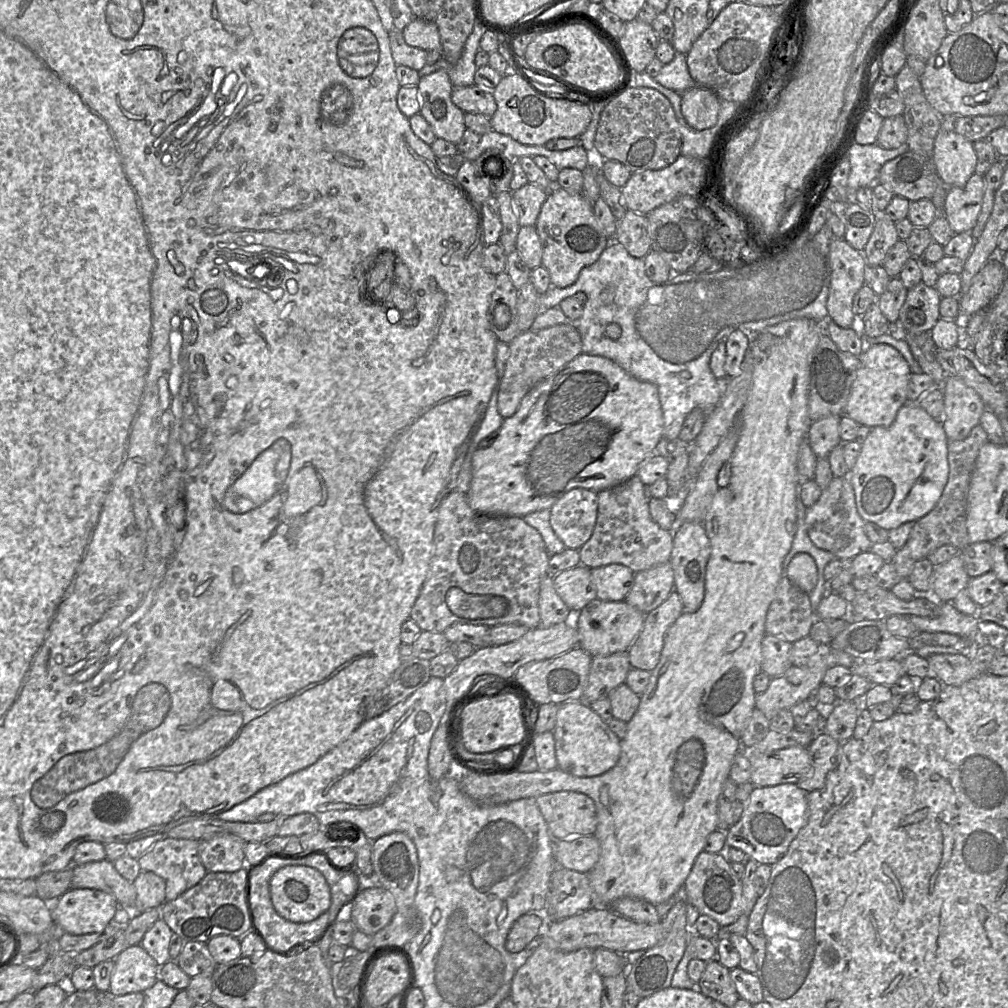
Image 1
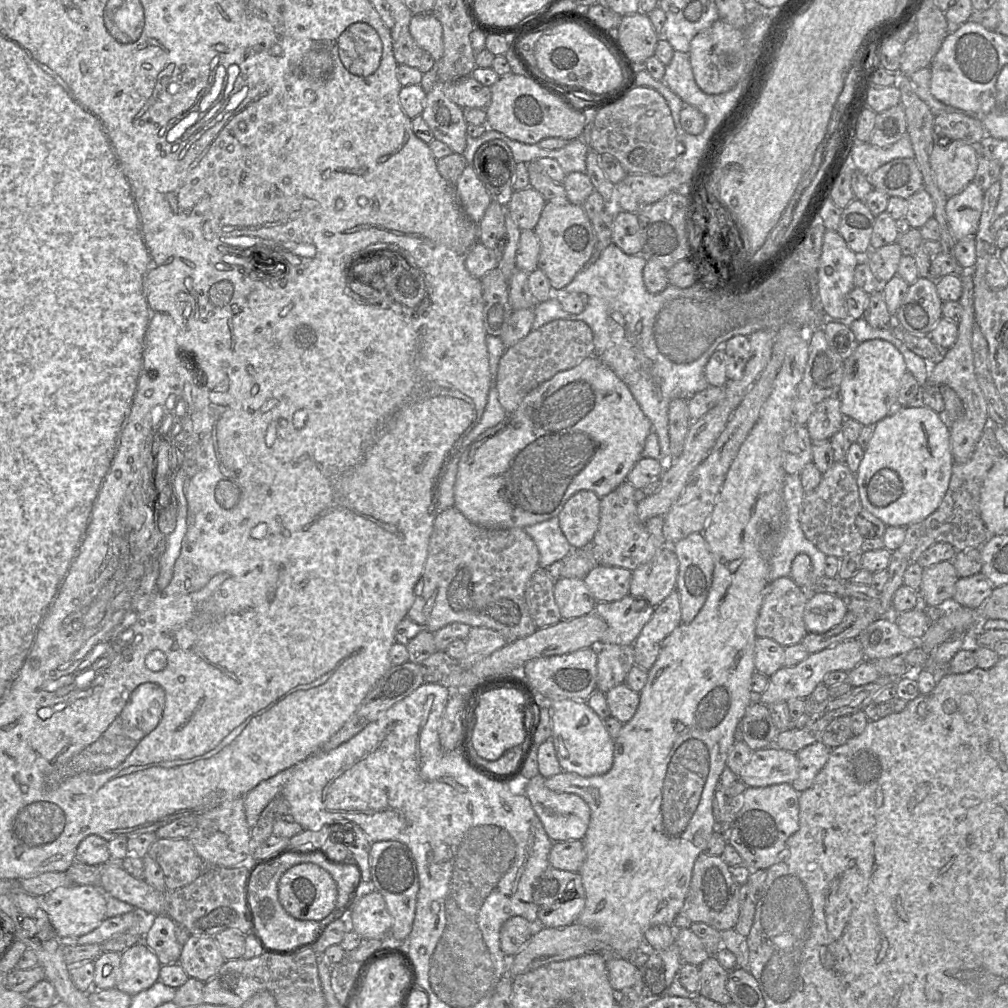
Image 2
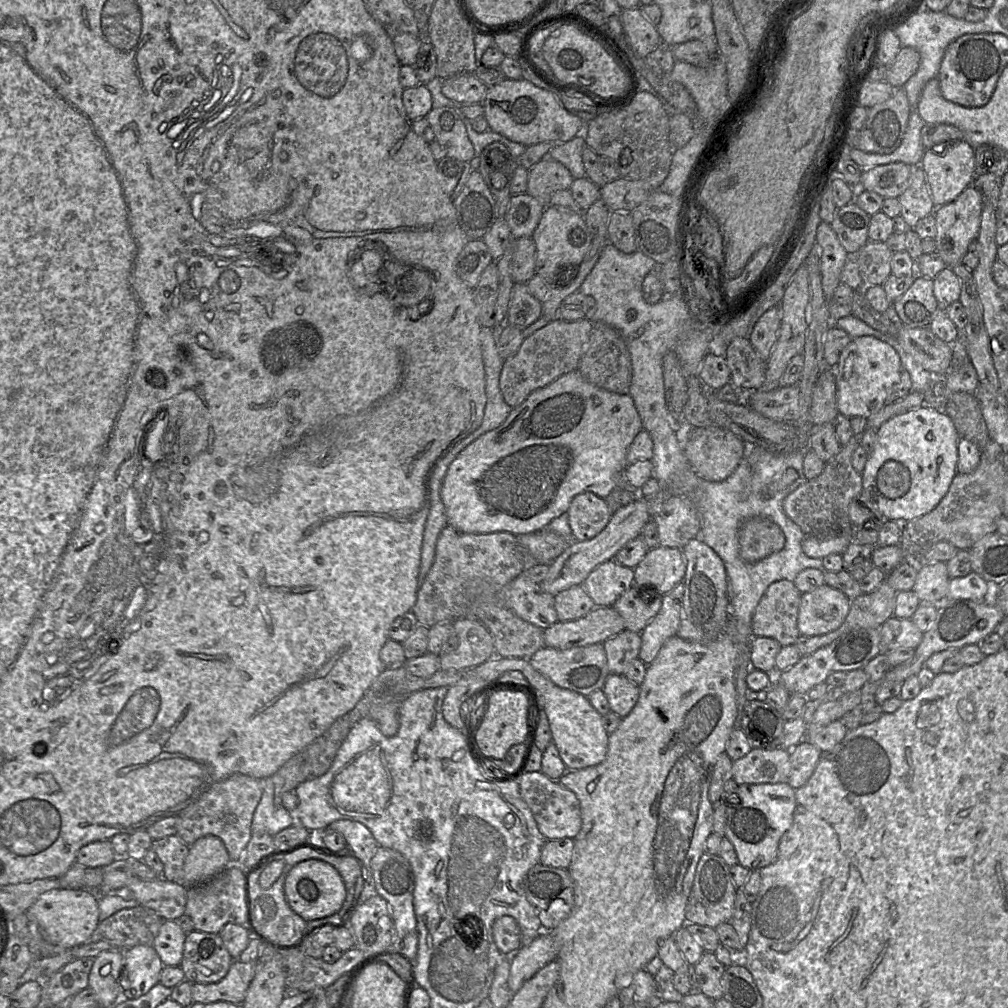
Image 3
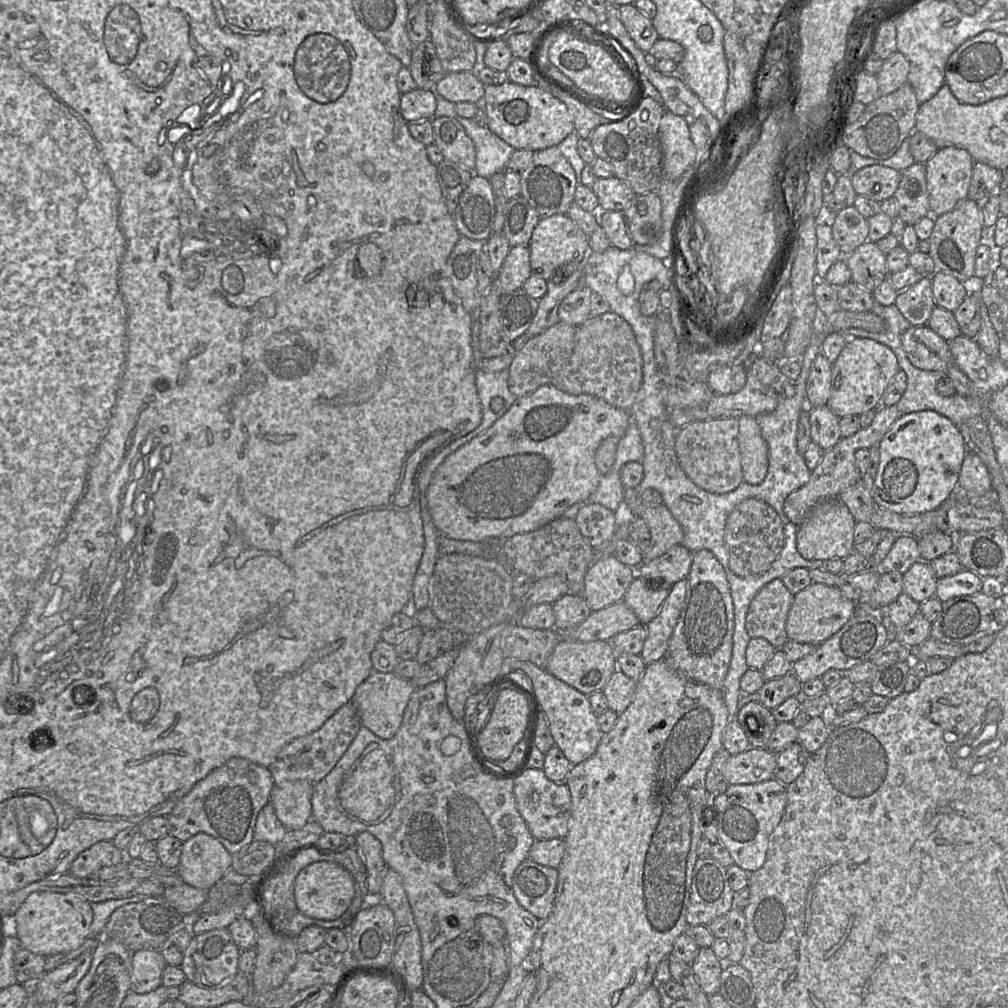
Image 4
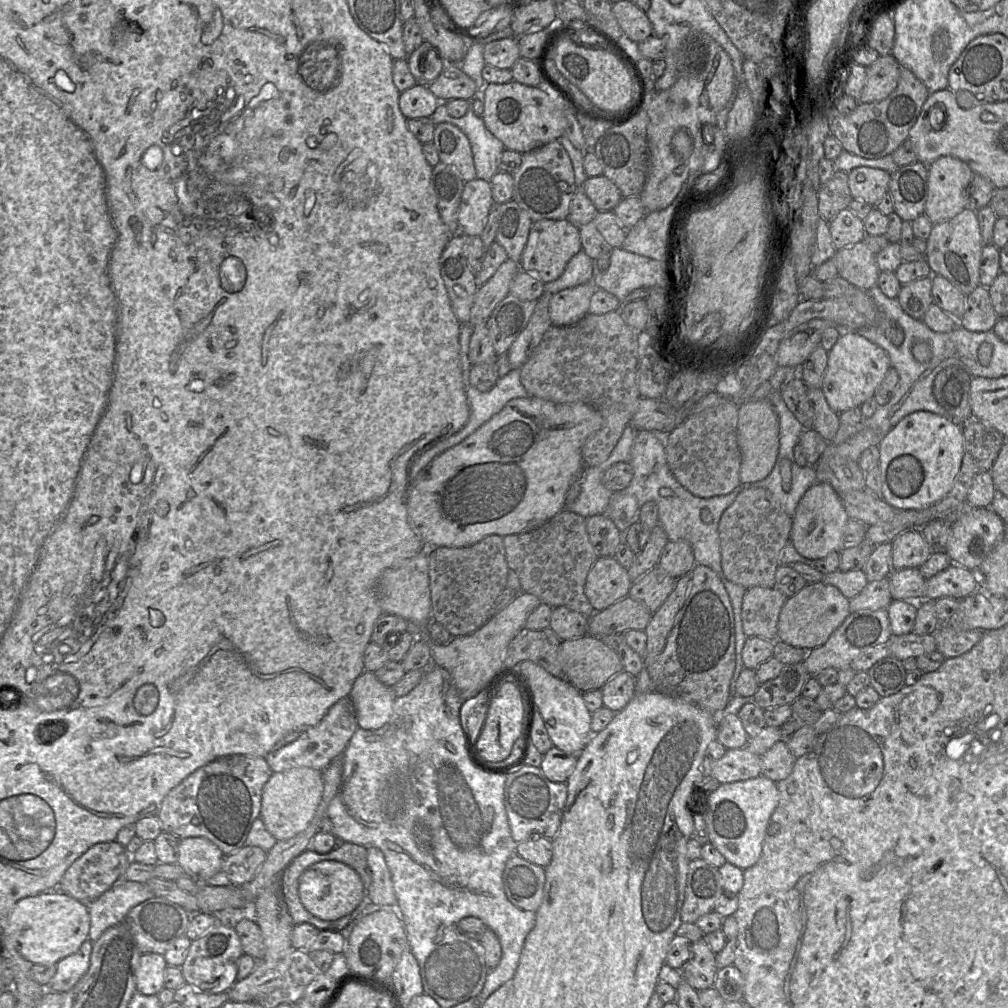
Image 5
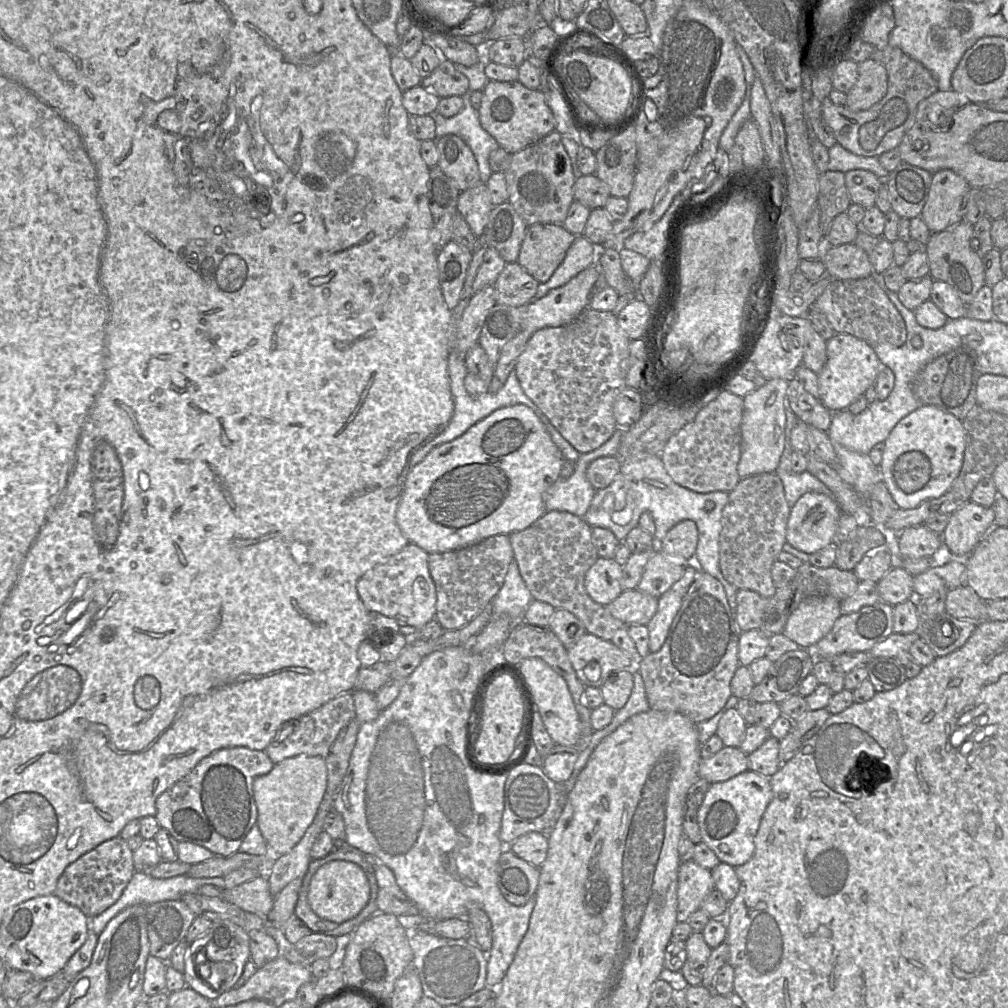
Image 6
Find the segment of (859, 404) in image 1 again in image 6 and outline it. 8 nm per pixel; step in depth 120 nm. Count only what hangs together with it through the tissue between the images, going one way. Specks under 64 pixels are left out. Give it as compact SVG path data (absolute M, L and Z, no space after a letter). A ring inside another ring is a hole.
M836 333L826 346L827 361L818 373L819 400L834 413L846 410L875 384L882 364L871 345L850 334Z

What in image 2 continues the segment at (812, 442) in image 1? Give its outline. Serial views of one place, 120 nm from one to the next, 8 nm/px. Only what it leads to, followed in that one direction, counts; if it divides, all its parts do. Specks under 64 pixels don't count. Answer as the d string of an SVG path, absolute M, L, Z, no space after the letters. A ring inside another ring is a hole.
M839 396L824 399L817 405L806 424L811 440L818 442L831 439L842 429L844 419Z

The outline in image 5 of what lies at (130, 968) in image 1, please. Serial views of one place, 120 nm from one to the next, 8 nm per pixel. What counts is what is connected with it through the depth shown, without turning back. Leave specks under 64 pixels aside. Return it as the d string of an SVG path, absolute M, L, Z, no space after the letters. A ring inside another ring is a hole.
M147 953L140 957L136 973L136 990L143 995L157 995L164 987L168 964L161 954Z

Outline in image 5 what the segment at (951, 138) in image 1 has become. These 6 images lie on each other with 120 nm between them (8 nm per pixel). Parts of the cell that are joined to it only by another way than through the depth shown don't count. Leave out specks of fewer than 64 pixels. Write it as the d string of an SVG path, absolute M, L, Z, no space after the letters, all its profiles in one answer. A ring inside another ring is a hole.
M942 156L928 166L928 197L924 214L933 224L947 221L968 204L968 187L974 173L962 160L953 156Z

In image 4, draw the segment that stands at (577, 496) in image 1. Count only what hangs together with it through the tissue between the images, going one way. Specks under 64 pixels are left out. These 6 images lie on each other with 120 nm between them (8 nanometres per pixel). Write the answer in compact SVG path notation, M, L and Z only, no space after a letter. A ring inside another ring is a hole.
M583 503L575 522L585 540L596 549L612 539L617 514L600 504Z

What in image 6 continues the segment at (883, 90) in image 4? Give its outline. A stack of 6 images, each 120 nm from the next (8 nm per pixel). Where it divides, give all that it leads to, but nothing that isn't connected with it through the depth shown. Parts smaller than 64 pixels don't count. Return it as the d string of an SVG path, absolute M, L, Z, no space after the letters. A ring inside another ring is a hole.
M873 59L858 63L858 80L846 95L846 107L852 111L868 110L883 99L887 89L887 71L881 63Z

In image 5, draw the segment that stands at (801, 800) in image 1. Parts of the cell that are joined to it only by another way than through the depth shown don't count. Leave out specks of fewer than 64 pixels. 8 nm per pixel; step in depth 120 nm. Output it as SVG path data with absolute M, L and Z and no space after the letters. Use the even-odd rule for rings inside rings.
M759 775L748 780L720 784L707 798L703 813L709 842L742 871L759 860L768 824L779 803L779 790L771 779Z

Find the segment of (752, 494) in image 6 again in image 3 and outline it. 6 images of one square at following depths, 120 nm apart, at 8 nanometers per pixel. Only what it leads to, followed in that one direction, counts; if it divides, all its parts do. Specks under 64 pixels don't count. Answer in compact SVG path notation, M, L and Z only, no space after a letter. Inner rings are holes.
M752 517L738 531L740 557L748 563L758 562L780 551L785 545L782 529L765 517Z

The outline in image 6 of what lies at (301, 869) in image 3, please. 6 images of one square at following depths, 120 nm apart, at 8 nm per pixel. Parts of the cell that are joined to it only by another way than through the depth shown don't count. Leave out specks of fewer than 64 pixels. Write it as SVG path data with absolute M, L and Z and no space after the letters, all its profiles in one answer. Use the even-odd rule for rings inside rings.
M343 860L331 861L321 866L313 876L308 892L308 901L313 912L324 920L338 924L358 915L369 898L369 882L361 867Z

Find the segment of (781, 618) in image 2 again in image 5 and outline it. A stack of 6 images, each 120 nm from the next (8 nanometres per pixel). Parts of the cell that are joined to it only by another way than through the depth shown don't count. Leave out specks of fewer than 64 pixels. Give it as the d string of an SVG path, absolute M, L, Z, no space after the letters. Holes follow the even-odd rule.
M750 587L742 600L742 627L747 637L757 636L771 642L778 639L780 611L787 597L777 588Z

